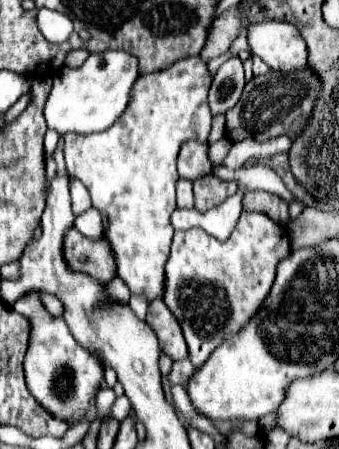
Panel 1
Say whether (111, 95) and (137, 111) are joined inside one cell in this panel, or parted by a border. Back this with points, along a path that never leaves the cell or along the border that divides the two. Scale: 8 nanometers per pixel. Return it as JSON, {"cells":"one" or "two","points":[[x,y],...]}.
{"cells":"two","points":[[64,134],[72,132],[76,134],[91,134],[92,132],[106,131],[127,110],[128,104],[132,99],[132,90],[140,75]]}

